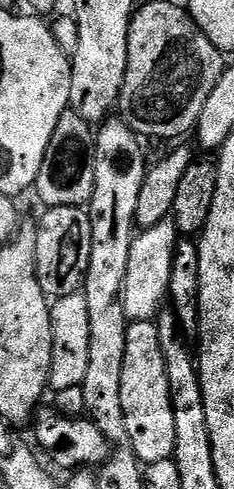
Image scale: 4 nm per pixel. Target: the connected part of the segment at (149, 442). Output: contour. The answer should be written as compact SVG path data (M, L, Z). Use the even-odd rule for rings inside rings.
M134 320L130 323L119 395L123 401L123 419L127 421L129 447L138 461L148 466L173 459L175 414L171 406L171 386L167 386L167 362L163 362L163 346L159 346L159 330L153 320Z

